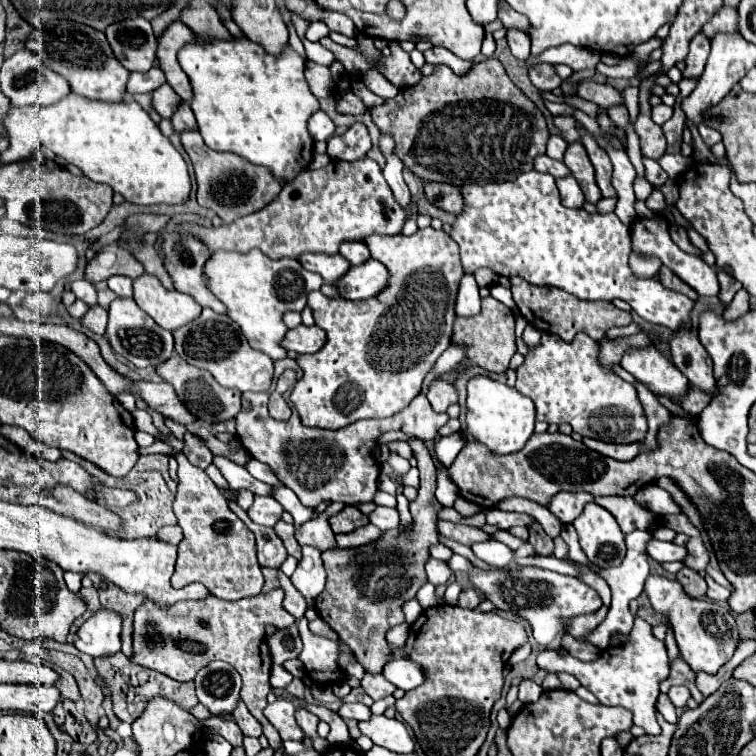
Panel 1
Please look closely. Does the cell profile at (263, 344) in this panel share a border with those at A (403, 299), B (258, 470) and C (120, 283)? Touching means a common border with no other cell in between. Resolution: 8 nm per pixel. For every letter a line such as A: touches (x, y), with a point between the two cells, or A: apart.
A: touches (308, 293)
B: apart
C: apart

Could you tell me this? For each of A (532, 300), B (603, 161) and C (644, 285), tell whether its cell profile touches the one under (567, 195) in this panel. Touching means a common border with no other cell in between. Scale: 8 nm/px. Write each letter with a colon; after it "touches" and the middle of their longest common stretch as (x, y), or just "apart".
A: apart
B: apart
C: touches (560, 199)

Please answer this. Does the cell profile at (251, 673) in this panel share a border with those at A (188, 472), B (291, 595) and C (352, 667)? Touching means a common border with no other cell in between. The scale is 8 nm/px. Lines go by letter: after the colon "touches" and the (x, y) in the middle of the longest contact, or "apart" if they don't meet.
A: touches (236, 599)
B: touches (284, 607)
C: apart

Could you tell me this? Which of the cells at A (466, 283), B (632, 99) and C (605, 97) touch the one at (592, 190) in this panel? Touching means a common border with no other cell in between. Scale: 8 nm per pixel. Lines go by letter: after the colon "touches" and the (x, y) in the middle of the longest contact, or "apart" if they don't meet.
A: apart
B: apart
C: apart

